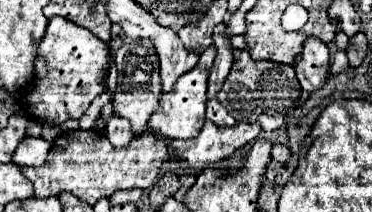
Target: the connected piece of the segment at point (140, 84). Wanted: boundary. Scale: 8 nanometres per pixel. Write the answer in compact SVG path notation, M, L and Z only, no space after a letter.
M140 42L140 44L124 44L116 50L116 66L118 66L118 88L114 92L114 114L120 118L126 118L132 124L134 136L140 136L142 132L148 130L148 120L150 116L158 110L158 102L162 96L162 86L160 86L160 76L158 76L158 58L150 42Z

